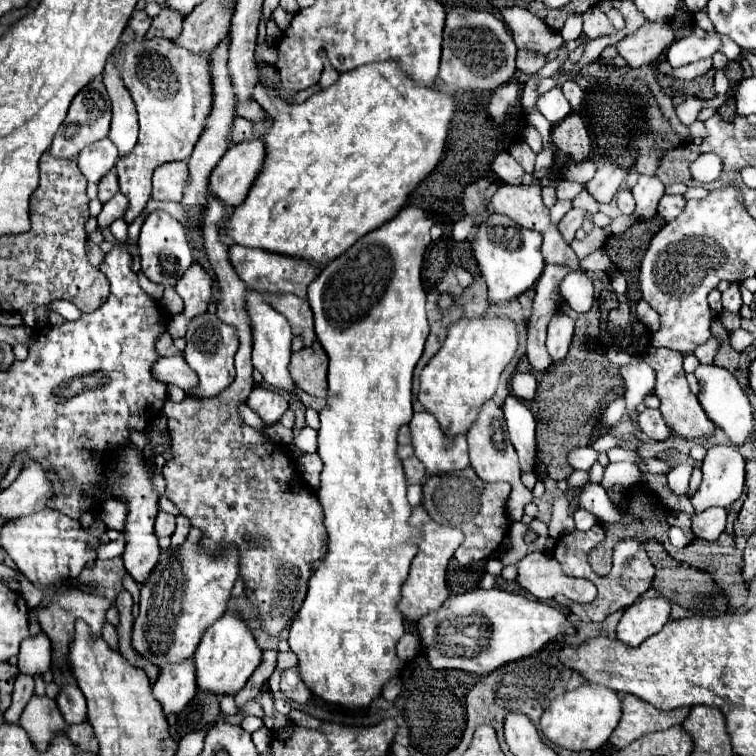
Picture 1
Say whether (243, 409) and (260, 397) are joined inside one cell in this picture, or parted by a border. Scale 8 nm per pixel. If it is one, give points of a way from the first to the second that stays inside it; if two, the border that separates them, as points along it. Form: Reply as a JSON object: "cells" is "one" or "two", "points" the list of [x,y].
{"cells":"two","points":[[246,402],[248,404],[248,407],[250,407],[250,409],[252,409],[254,413],[257,413],[260,416],[260,419],[262,419],[265,425]]}

